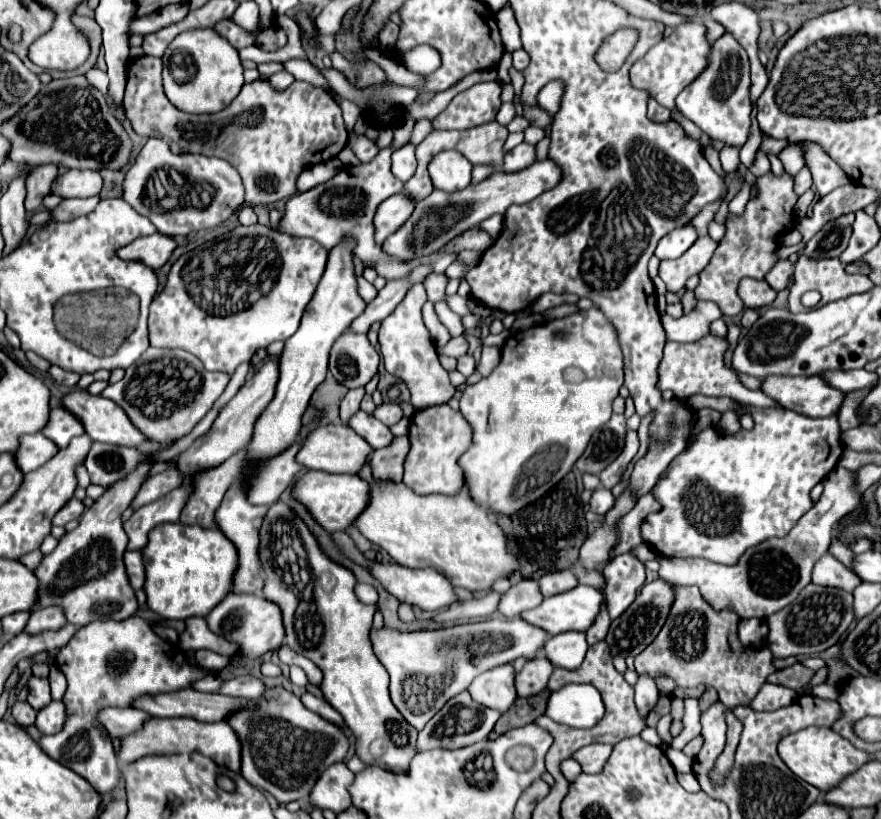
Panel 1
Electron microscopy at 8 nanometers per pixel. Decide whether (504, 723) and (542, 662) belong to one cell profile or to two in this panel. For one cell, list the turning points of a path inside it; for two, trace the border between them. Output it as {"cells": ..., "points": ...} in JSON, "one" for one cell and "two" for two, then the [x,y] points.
{"cells":"two","points":[[517,698],[528,698],[529,696],[537,695],[538,693],[540,693],[540,691],[544,691],[544,689],[547,688]]}

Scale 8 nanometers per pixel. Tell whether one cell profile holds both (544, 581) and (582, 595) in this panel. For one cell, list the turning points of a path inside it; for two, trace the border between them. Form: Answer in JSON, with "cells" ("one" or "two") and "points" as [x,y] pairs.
{"cells":"two","points":[[543,598],[553,597],[554,595],[559,595],[560,593],[571,591],[572,589],[574,589],[574,587],[577,587],[579,584]]}

